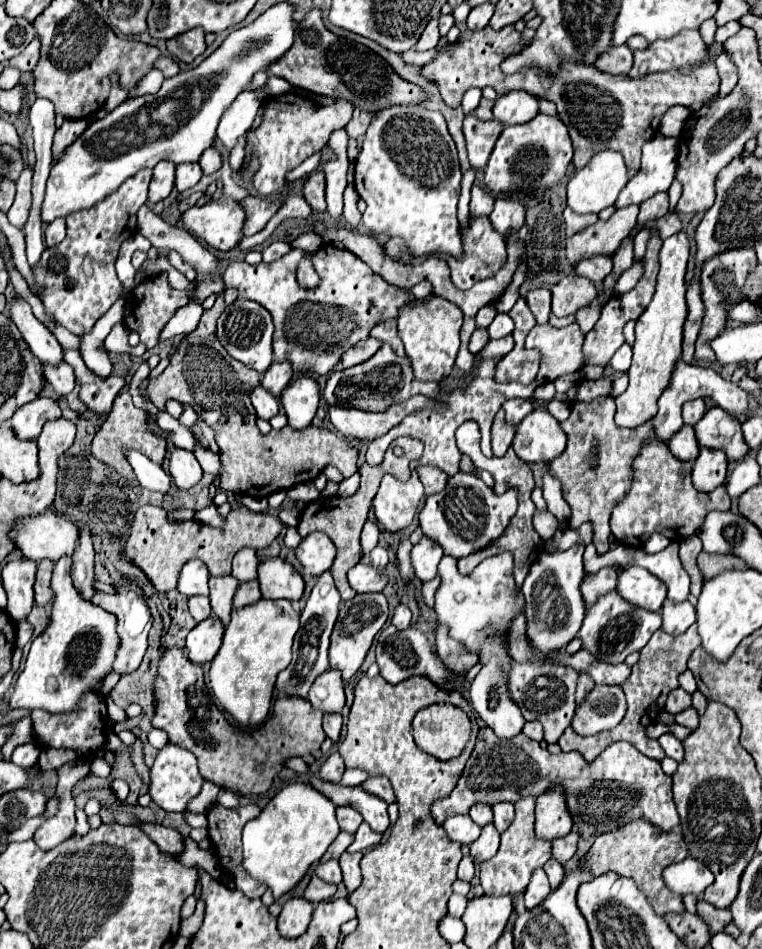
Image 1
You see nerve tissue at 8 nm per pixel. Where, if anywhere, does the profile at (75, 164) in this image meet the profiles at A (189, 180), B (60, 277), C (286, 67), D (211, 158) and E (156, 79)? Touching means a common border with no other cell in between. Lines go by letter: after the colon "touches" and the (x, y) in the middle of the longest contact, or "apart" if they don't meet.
A: touches (186, 162)
B: touches (107, 196)
C: touches (286, 51)
D: touches (203, 151)
E: touches (149, 93)

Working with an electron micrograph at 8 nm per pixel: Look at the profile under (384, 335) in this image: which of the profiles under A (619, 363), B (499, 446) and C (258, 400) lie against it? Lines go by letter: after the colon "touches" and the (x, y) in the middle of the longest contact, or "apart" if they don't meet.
A: apart
B: apart
C: apart

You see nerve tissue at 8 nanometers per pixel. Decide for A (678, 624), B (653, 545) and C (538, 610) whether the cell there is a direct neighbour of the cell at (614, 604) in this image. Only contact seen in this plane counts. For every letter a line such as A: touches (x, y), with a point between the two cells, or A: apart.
A: touches (662, 619)
B: apart
C: touches (582, 622)

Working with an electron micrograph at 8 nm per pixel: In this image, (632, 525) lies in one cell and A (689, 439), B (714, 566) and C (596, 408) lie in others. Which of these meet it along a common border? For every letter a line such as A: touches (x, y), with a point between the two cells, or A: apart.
A: touches (676, 455)
B: apart
C: touches (631, 482)

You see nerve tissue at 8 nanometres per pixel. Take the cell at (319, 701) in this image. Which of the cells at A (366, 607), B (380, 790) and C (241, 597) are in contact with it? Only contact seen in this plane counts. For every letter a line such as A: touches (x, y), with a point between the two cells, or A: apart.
A: touches (340, 672)
B: apart
C: apart

